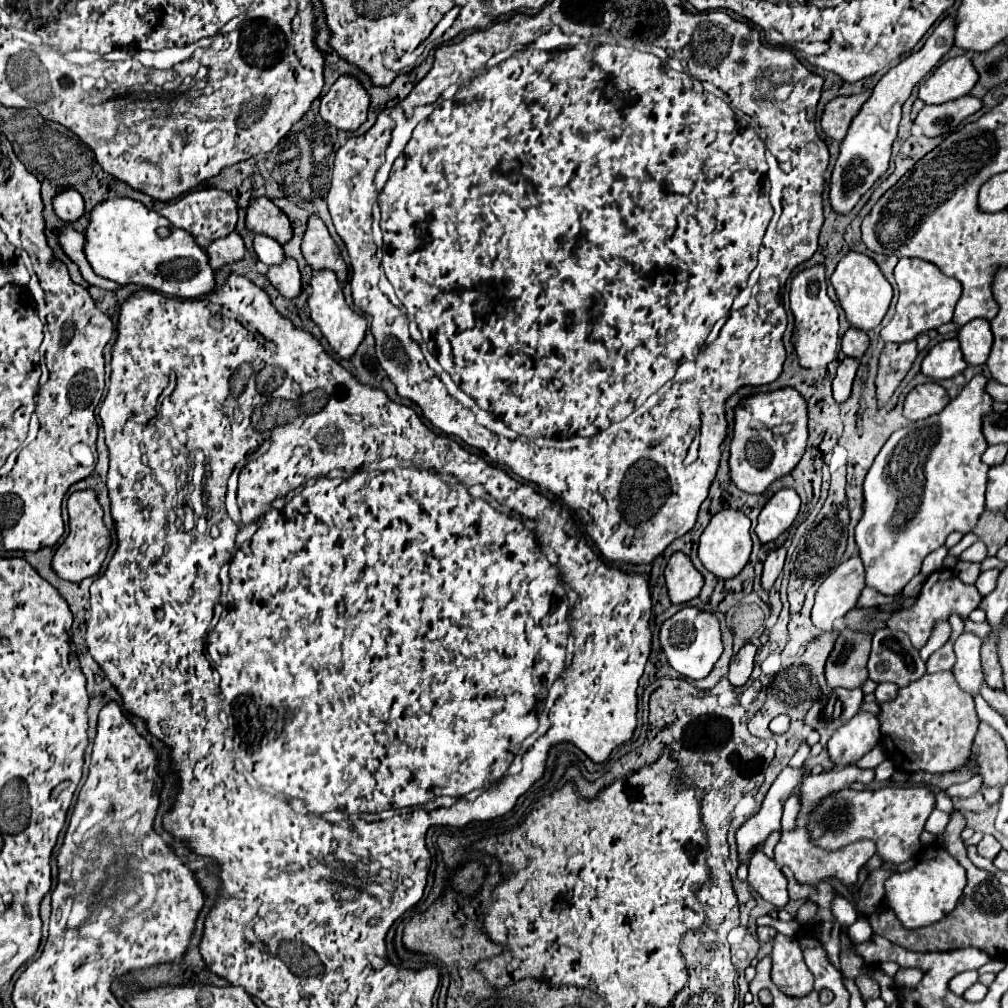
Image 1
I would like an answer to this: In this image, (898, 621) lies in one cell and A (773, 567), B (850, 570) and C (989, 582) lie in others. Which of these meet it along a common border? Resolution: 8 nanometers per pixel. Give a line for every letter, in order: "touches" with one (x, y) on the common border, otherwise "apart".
A: apart
B: apart
C: touches (977, 590)

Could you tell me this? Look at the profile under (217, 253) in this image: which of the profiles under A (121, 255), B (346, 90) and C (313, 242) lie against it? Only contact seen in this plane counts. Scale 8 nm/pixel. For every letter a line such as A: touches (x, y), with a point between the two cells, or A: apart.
A: touches (209, 260)
B: apart
C: apart

